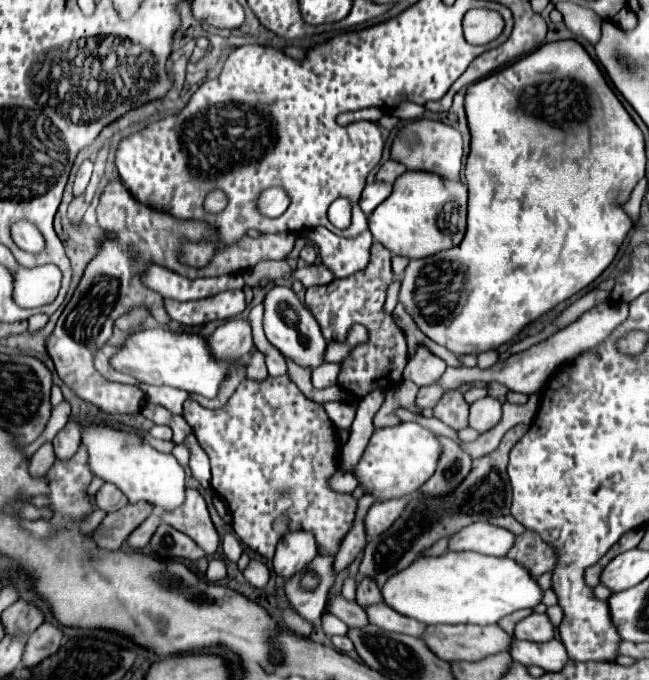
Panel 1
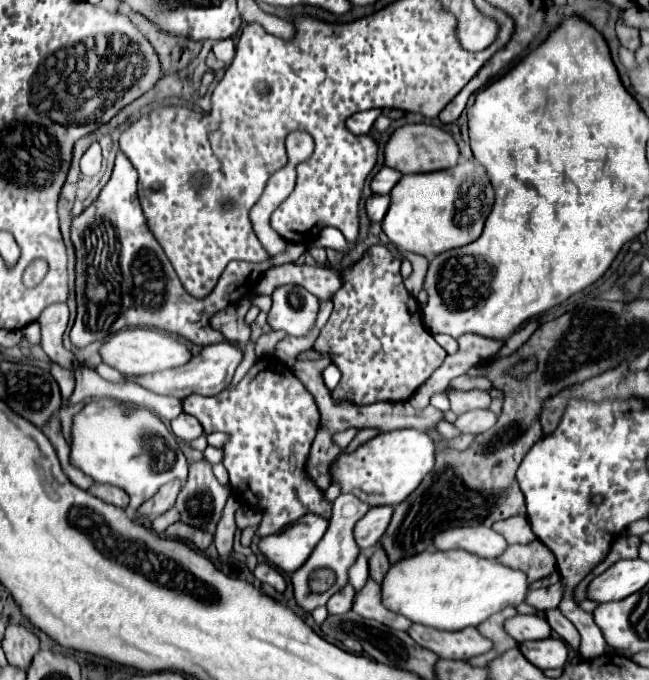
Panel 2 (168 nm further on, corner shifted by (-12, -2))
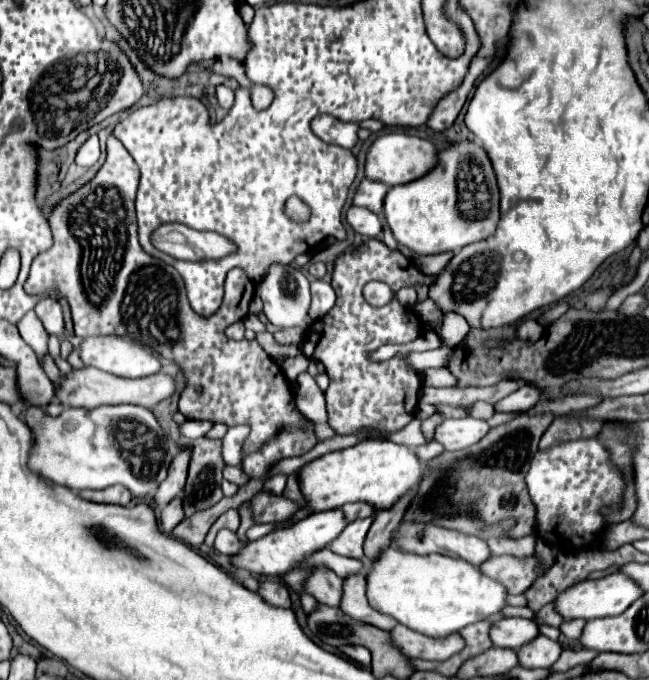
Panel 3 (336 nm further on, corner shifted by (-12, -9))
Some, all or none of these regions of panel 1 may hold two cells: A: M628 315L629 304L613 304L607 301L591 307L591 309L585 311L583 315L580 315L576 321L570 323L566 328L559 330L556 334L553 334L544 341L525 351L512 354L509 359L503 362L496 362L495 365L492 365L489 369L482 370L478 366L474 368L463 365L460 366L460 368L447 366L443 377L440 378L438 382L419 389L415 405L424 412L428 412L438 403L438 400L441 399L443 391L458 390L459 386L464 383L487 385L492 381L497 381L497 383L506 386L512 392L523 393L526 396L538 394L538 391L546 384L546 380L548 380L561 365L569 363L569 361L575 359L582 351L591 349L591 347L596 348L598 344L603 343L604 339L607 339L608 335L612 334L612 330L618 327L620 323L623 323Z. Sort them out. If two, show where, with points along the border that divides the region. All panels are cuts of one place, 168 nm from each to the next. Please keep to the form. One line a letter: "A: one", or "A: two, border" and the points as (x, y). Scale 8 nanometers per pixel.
A: one

